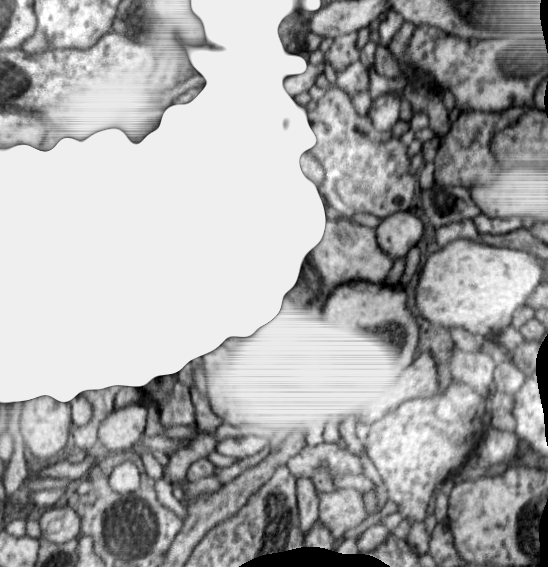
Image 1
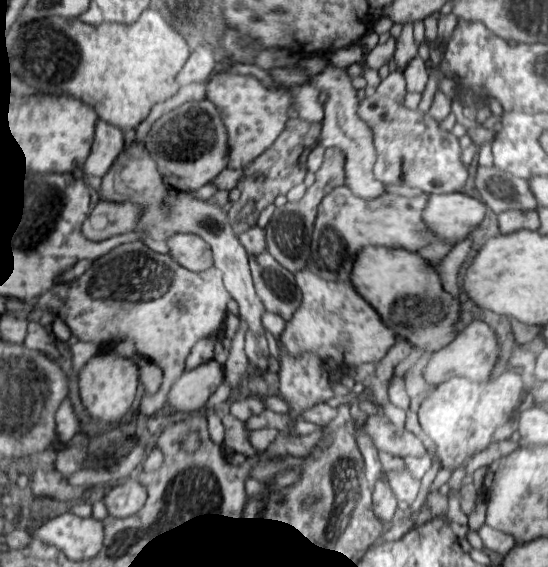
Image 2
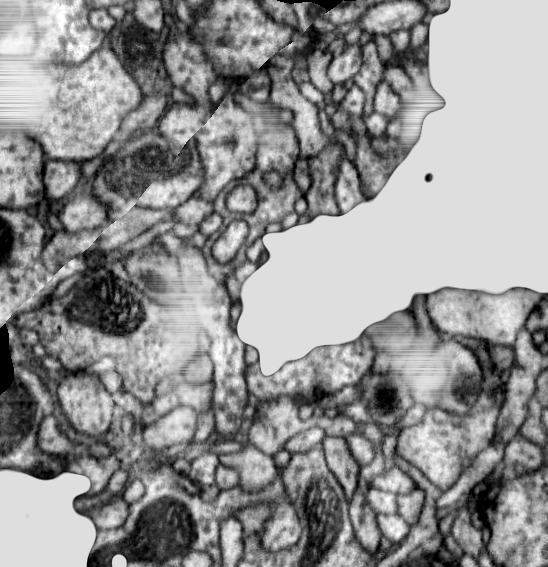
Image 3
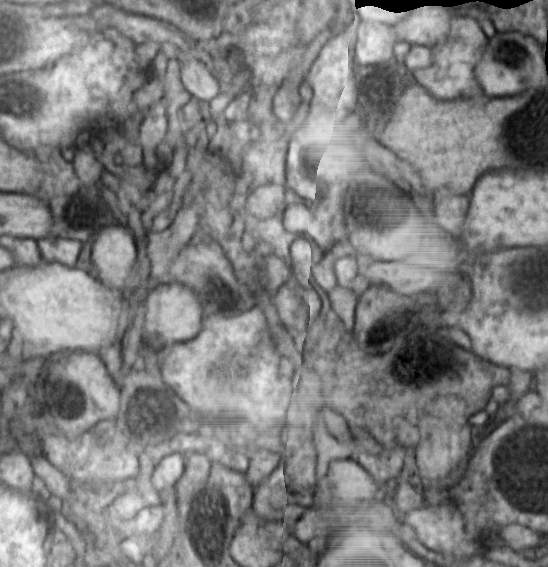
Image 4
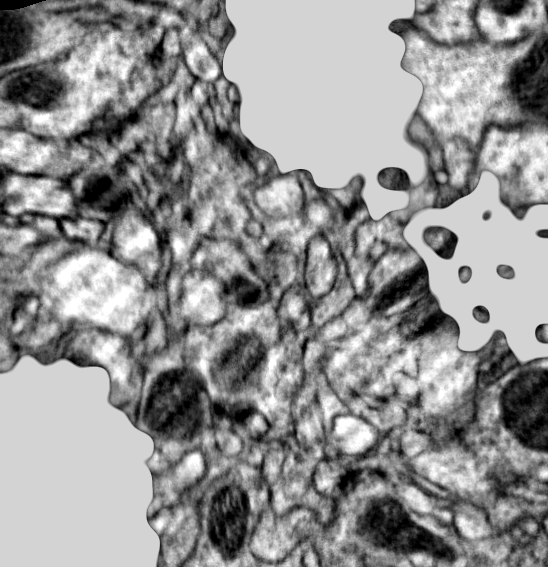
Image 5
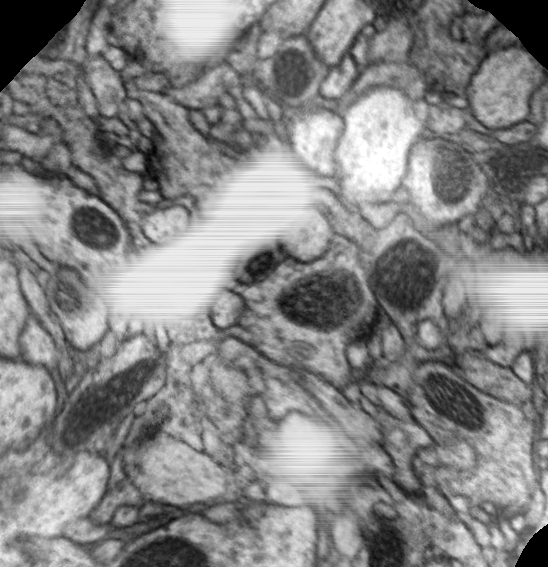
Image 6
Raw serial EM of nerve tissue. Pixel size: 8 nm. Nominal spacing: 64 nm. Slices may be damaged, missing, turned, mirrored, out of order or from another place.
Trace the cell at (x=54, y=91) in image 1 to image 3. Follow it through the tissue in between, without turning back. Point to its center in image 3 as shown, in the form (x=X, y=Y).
(x=75, y=112)

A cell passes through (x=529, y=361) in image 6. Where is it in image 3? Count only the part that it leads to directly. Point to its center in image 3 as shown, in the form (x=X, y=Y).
(x=394, y=526)

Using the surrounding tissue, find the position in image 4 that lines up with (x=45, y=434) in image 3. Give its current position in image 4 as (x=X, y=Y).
(x=483, y=490)

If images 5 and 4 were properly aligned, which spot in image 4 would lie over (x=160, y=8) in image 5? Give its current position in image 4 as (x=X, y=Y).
(x=155, y=23)

